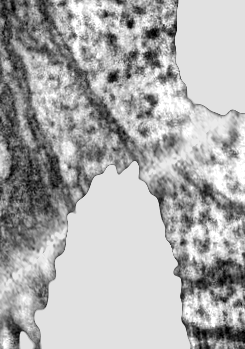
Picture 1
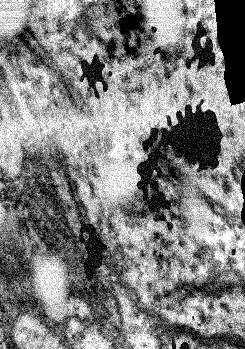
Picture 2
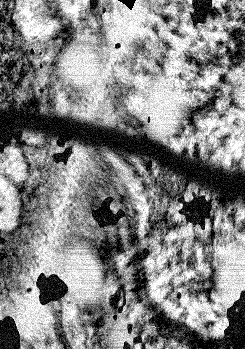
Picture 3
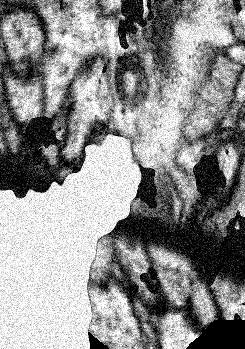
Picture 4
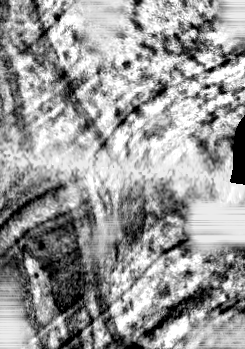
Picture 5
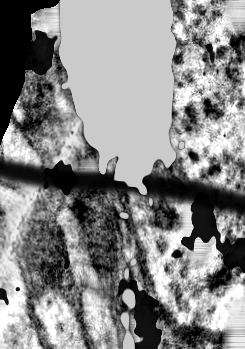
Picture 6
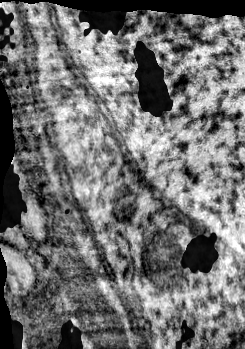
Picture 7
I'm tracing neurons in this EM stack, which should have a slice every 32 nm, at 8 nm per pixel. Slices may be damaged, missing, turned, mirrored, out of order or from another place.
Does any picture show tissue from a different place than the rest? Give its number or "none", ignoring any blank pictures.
4

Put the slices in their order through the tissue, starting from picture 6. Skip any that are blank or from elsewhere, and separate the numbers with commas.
6, 3, 5, 1, 2, 7

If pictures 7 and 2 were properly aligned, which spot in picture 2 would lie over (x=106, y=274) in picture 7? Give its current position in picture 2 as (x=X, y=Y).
(x=76, y=214)

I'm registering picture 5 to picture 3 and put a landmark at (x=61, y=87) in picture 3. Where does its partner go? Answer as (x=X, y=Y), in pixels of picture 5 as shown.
(x=14, y=44)

